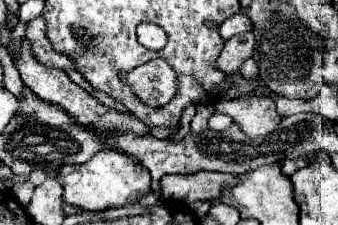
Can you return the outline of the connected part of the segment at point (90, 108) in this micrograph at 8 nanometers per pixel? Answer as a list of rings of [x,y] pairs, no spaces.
[[[28,39],[22,41],[22,51],[20,51],[18,57],[20,59],[16,59],[16,67],[18,67],[20,75],[22,75],[24,85],[30,87],[46,103],[60,105],[64,111],[68,111],[74,117],[76,123],[80,123],[80,125],[94,125],[94,127],[100,129],[100,133],[110,133],[110,131],[118,131],[118,133],[122,133],[122,131],[134,131],[138,135],[146,135],[148,133],[148,127],[140,119],[104,107],[98,99],[94,99],[90,93],[86,93],[82,87],[78,87],[64,71],[60,71],[60,69],[48,69],[44,65],[36,63],[36,59],[34,59],[34,55],[30,51]]]

